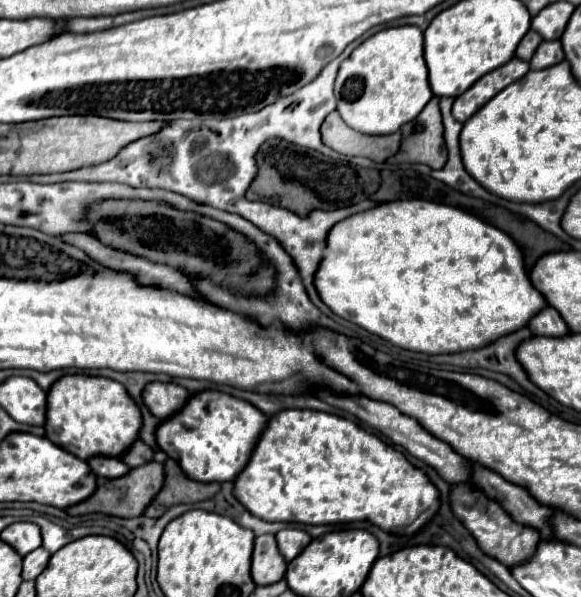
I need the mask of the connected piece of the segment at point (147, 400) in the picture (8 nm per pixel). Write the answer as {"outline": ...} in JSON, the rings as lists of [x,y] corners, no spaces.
{"outline":[[[153,381],[143,389],[143,403],[157,419],[167,419],[187,401],[189,391],[175,383]]]}

